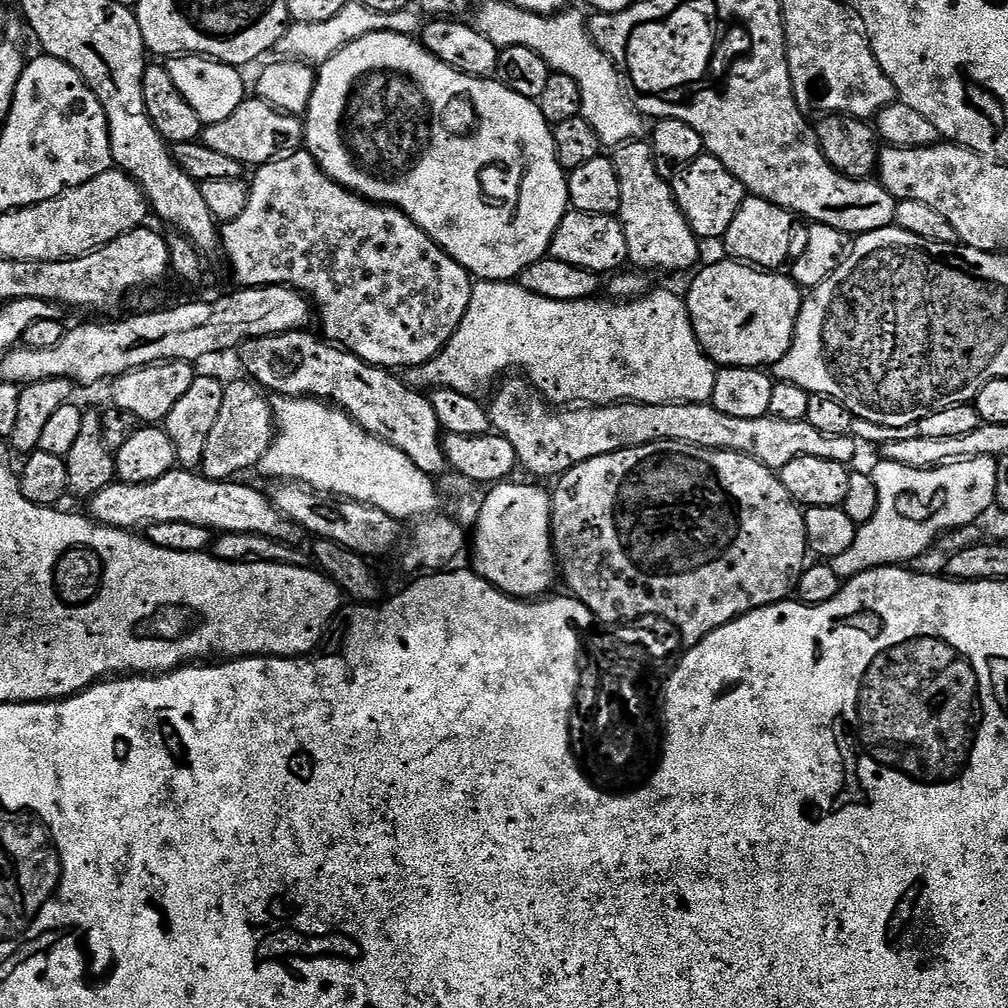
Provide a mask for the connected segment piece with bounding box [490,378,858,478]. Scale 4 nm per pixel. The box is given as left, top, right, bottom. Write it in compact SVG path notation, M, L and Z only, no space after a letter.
M505 379L495 389L495 392L497 392L492 404L490 400L492 427L499 435L506 438L506 442L510 442L510 446L514 446L519 467L525 468L528 472L533 472L536 476L559 478L574 466L578 466L590 458L598 458L602 454L614 454L623 448L646 446L659 440L686 442L699 448L713 448L723 452L741 452L773 470L784 468L786 462L794 462L794 458L806 458L807 456L810 458L830 458L834 462L851 465L852 459L856 456L857 438L853 435L822 434L821 431L814 430L814 426L810 426L808 420L784 424L782 418L774 418L769 415L762 418L734 418L731 414L722 414L722 410L715 408L711 402L702 404L633 404L621 402L607 406L572 406L567 410L561 410L559 407L549 404L543 394L527 379L519 379Z

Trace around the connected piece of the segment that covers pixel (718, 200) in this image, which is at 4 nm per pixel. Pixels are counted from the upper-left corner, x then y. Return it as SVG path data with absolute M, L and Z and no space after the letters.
M707 154L687 164L682 175L684 177L681 178L680 184L672 184L672 193L676 195L688 225L696 231L701 241L723 241L726 230L730 230L730 222L734 222L734 214L738 214L746 198L744 184L738 182L738 178L734 178L734 174L726 170L726 166L722 166L718 157Z

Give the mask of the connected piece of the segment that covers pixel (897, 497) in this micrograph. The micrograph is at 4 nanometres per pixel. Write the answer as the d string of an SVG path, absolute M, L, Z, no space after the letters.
M979 456L958 460L934 468L911 468L898 462L881 459L870 475L878 486L878 510L870 522L859 525L854 546L831 561L834 574L847 582L853 576L869 572L871 568L900 566L920 556L942 534L953 528L975 524L980 515L995 505L995 456Z

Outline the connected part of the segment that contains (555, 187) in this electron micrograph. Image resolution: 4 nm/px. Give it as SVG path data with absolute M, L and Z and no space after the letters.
M375 32L374 34L366 34L366 38L358 38L358 42L350 42L350 46L338 50L338 54L334 54L334 58L330 58L325 64L319 65L314 94L310 98L308 111L306 113L306 148L307 151L315 156L318 163L320 163L320 169L323 170L331 180L341 184L343 188L348 188L351 192L355 192L356 195L362 196L365 200L370 200L374 204L390 204L393 208L399 208L400 211L405 212L443 252L453 256L476 280L506 280L512 282L519 277L521 272L526 270L526 266L545 259L545 257L549 255L554 234L558 230L558 226L562 222L564 215L570 211L568 202L568 177L564 167L558 162L558 154L554 146L552 130L553 125L548 123L537 101L526 98L522 94L514 94L514 90L510 90L504 84L500 83L499 79L467 76L464 72L459 72L458 69L451 68L448 64L443 64L434 54L430 54L426 51L423 43L411 35L403 32Z

